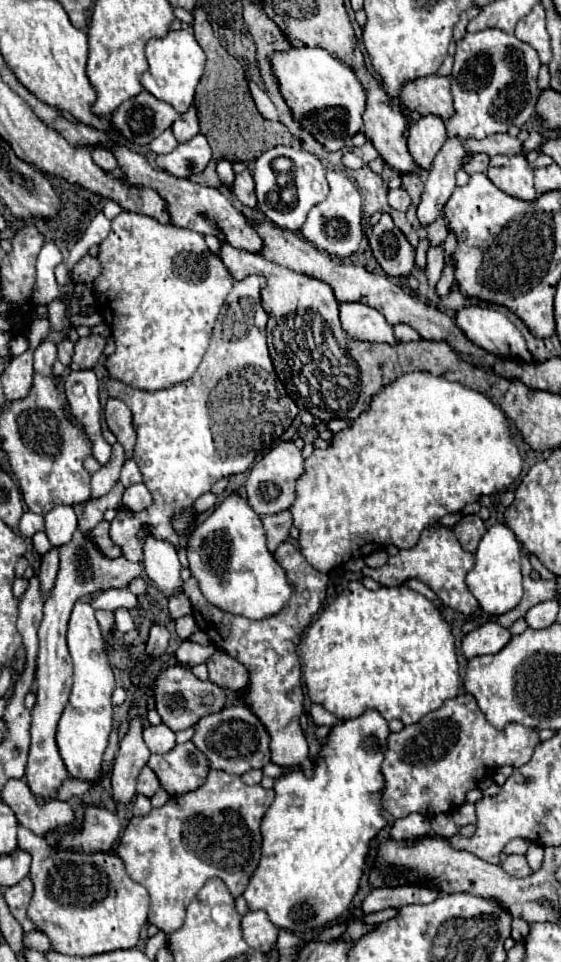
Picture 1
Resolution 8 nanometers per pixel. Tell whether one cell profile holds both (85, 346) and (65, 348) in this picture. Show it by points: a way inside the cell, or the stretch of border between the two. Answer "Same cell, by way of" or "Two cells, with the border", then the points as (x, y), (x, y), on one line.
Two cells, with the border (68, 367), (70, 366), (72, 360), (75, 344)

